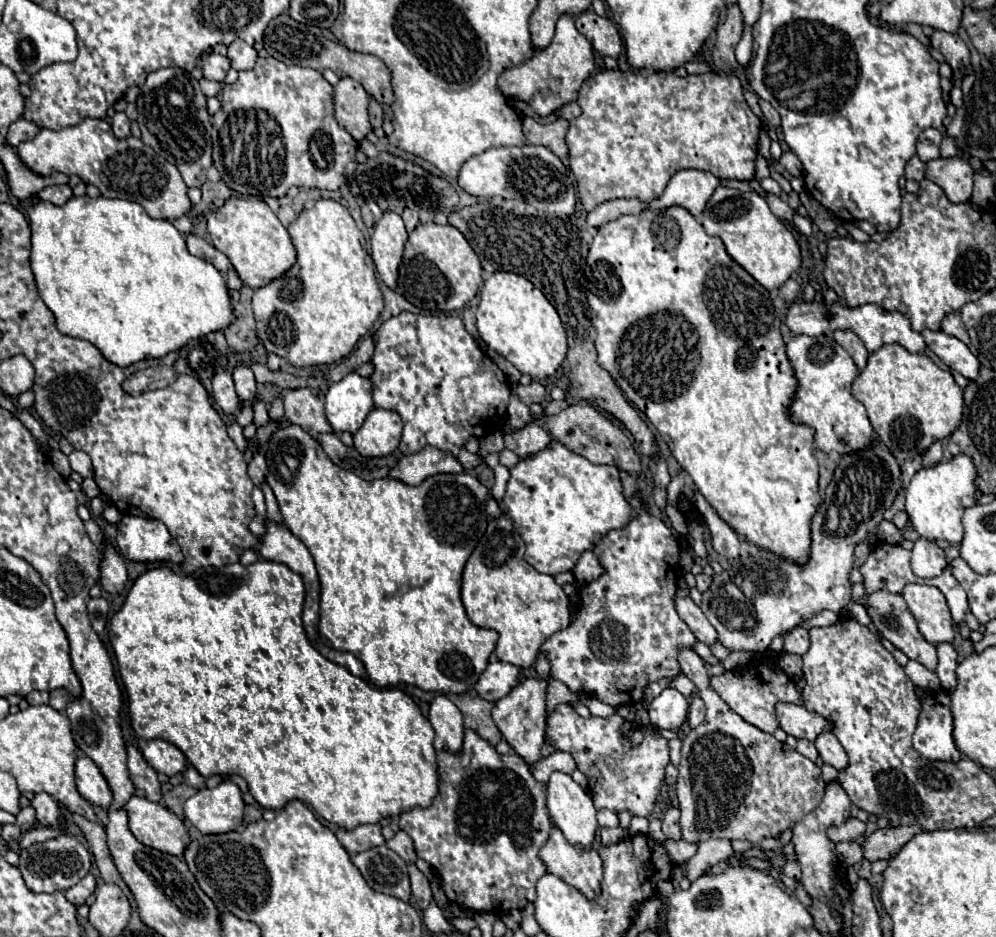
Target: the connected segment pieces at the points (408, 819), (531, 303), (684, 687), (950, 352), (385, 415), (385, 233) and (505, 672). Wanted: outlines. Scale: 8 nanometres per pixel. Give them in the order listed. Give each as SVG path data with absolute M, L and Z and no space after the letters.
M466 730L466 736L464 736L464 746L462 746L462 754L452 754L452 752L438 752L436 754L438 758L438 776L440 776L440 782L438 782L438 794L434 796L432 804L428 808L412 808L408 812L402 812L400 814L400 828L404 832L408 832L408 836L414 840L414 848L416 848L416 854L418 858L426 860L442 878L442 886L444 886L444 892L448 896L450 902L462 906L462 908L468 908L472 912L490 912L490 914L504 914L508 910L522 910L528 902L534 902L536 898L536 880L546 872L546 864L540 860L538 852L540 848L546 844L546 840L550 838L550 830L552 830L552 824L550 824L550 816L548 816L548 808L546 808L546 786L540 784L534 776L532 776L532 768L518 756L518 754L506 754L506 756L500 756L492 744L488 744L486 740L482 740L474 730Z
M494 272L480 290L476 320L482 340L510 360L522 374L528 374L534 380L544 380L556 374L564 362L568 344L560 316L548 298L524 276L512 272Z
M678 674L678 678L676 678L670 686L676 688L676 690L680 690L684 696L694 696L694 692L696 692L694 684L692 684L684 674Z
M924 330L922 332L924 340L926 340L926 346L936 354L940 356L940 360L960 372L964 378L968 380L976 380L978 376L978 370L980 370L980 362L976 360L976 356L968 350L968 346L964 342L960 342L958 338L942 332L942 330Z
M374 408L354 434L354 448L362 456L388 456L398 448L402 420L394 410Z
M384 212L382 220L374 226L372 232L372 260L382 282L392 290L398 282L398 266L402 262L406 238L408 232L404 222L394 212Z
M490 662L486 670L478 676L474 690L480 698L488 702L496 702L504 698L516 684L518 684L518 668L514 664L504 662Z

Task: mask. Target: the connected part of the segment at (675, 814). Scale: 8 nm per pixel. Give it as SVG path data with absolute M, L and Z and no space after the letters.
M670 808L664 814L664 818L662 818L662 832L666 834L666 838L680 840L680 824L678 824L678 818L680 818L680 810L678 808Z

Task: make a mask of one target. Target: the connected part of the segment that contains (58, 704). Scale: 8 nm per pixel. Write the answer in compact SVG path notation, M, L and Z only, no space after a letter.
M58 688L58 690L52 690L50 692L50 706L56 708L58 712L64 712L66 710L68 700L70 700L70 694L64 688Z

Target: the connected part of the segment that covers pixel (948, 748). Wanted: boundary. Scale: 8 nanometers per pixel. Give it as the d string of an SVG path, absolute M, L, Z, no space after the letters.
M940 692L922 700L922 712L914 732L914 748L920 756L928 760L960 760L962 754L954 744L952 730L954 722L950 712L950 696Z

